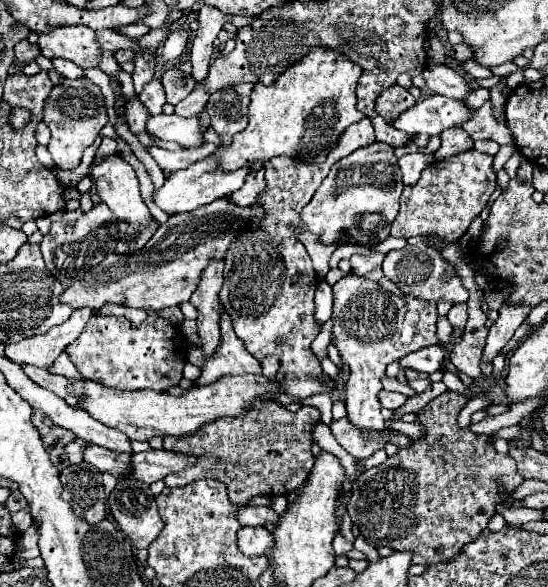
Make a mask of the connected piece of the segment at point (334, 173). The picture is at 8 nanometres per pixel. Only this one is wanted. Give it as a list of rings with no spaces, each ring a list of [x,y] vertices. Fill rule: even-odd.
[[[373,143],[353,151],[331,167],[313,199],[303,207],[301,219],[307,223],[309,231],[321,237],[323,243],[333,243],[343,235],[355,235],[359,239],[367,235],[381,241],[387,239],[389,227],[397,217],[403,189],[405,185],[401,181],[401,169],[397,165],[397,157],[393,155],[393,147],[385,143]],[[373,179],[387,179],[387,189],[375,187]]]

